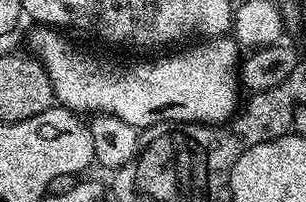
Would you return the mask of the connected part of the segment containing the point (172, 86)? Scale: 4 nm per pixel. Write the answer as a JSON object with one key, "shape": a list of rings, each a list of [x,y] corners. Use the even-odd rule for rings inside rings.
{"shape":[[[36,25],[36,26],[33,26],[31,29],[33,31],[30,32],[28,35],[28,44],[26,44],[27,50],[29,52],[31,52],[31,54],[35,55],[36,58],[39,59],[40,64],[42,64],[43,67],[46,69],[46,73],[50,77],[50,85],[54,85],[54,93],[56,94],[56,103],[59,104],[59,106],[61,106],[61,107],[68,108],[69,111],[74,111],[77,113],[85,113],[84,111],[88,111],[87,113],[103,113],[106,115],[113,115],[114,117],[122,117],[122,121],[126,121],[126,125],[130,125],[131,127],[135,127],[137,129],[152,127],[156,123],[211,123],[211,124],[215,125],[217,123],[223,123],[223,122],[231,119],[233,115],[237,114],[238,103],[235,103],[235,99],[236,99],[236,89],[238,90],[238,57],[236,59],[236,51],[238,52],[238,47],[237,47],[237,44],[235,42],[233,42],[233,40],[231,38],[217,37],[214,39],[210,39],[210,40],[201,42],[199,45],[189,46],[187,49],[184,49],[184,50],[189,49],[189,51],[184,51],[181,53],[181,55],[172,55],[172,54],[176,54],[176,53],[165,54],[165,55],[168,55],[165,57],[165,59],[156,59],[153,61],[153,63],[132,63],[129,65],[129,67],[111,67],[111,65],[108,63],[99,63],[99,61],[96,60],[95,57],[92,55],[83,55],[83,53],[80,52],[79,49],[76,48],[74,44],[67,43],[67,41],[64,40],[62,36],[60,36],[63,34],[61,34],[61,32],[59,30],[57,30],[57,28],[46,27],[43,25]]]}

